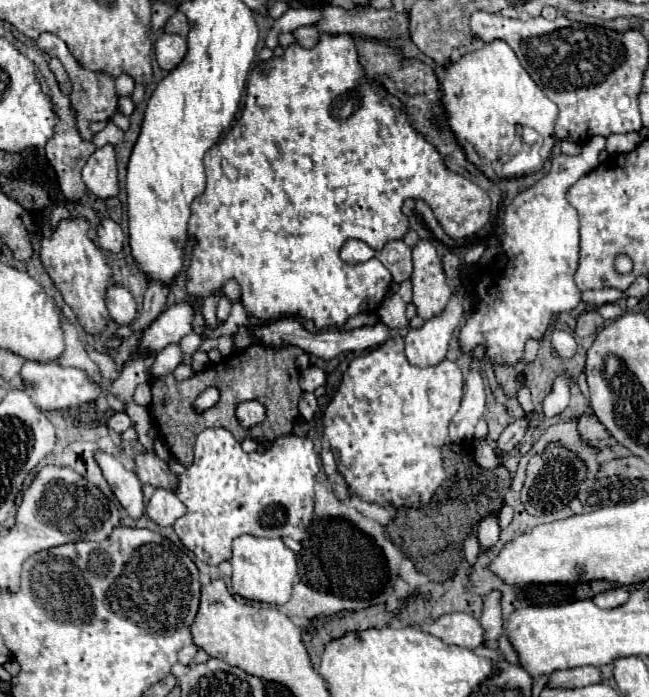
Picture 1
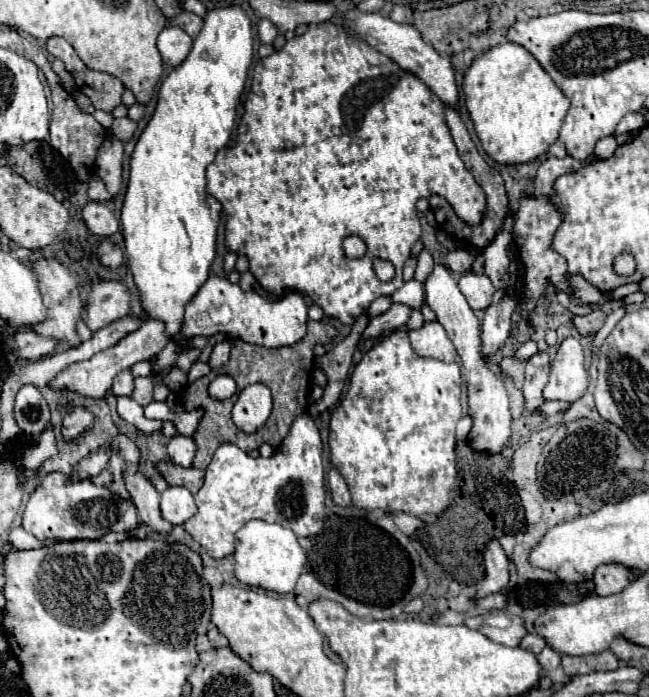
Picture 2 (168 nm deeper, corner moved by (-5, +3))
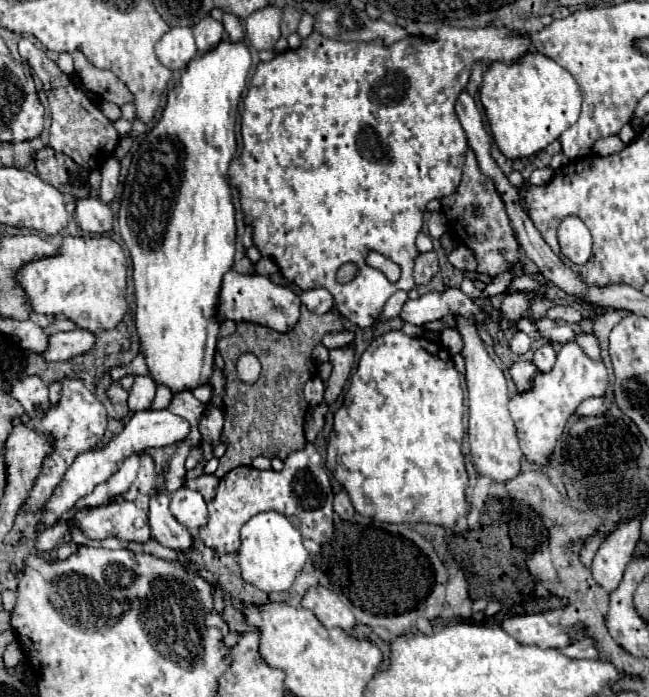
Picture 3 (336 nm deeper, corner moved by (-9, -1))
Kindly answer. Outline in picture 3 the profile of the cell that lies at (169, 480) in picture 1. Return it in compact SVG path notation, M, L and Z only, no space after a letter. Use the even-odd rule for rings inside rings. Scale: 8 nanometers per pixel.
M201 475L201 477L197 477L197 479L185 481L185 487L199 491L205 501L211 501L211 499L215 497L217 485L219 485L219 479L217 479L215 475Z

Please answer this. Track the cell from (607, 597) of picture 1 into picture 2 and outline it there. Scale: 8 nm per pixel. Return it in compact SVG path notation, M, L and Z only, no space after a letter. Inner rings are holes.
M601 565L595 571L593 581L597 595L615 595L629 587L629 571L621 565Z

